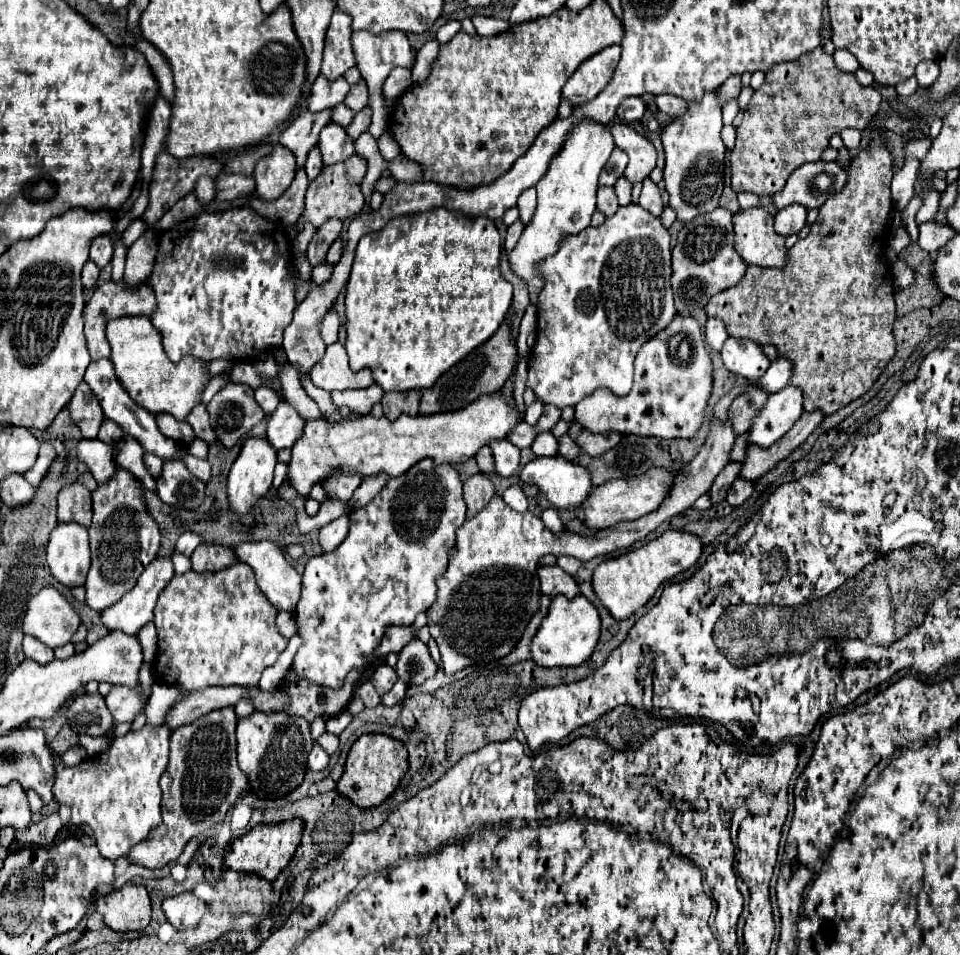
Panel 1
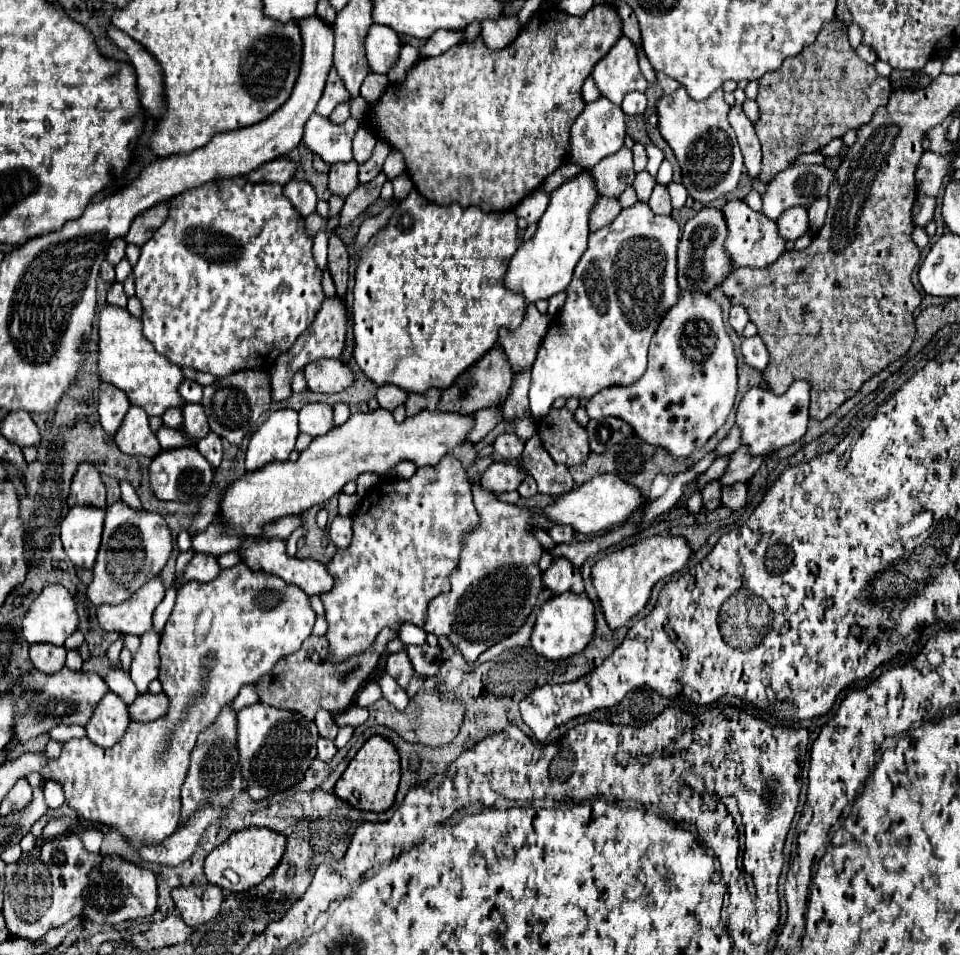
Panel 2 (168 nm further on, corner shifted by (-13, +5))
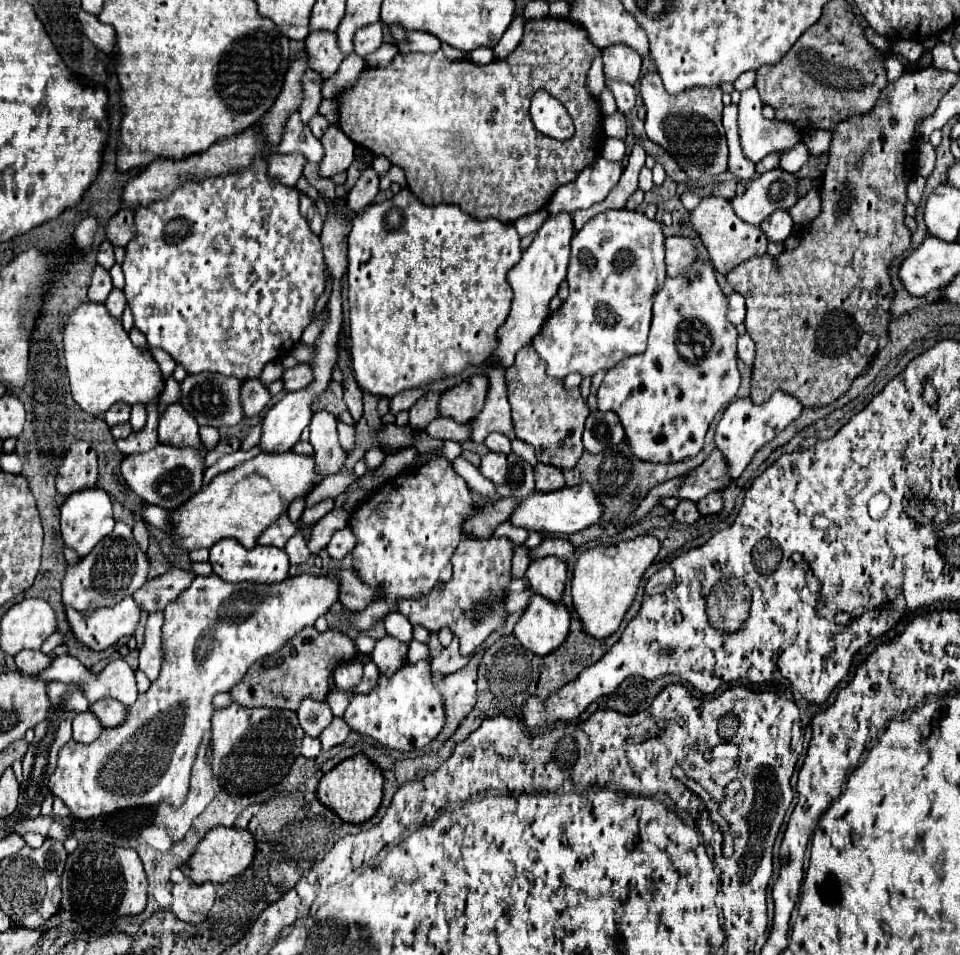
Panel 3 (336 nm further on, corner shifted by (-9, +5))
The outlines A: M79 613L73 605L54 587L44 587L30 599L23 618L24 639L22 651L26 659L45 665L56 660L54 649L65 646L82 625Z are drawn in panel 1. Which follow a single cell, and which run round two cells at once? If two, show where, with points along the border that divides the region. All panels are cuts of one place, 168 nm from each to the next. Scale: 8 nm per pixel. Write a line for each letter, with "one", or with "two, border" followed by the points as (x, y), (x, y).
A: two, border (24, 635), (30, 634), (38, 638), (53, 650)

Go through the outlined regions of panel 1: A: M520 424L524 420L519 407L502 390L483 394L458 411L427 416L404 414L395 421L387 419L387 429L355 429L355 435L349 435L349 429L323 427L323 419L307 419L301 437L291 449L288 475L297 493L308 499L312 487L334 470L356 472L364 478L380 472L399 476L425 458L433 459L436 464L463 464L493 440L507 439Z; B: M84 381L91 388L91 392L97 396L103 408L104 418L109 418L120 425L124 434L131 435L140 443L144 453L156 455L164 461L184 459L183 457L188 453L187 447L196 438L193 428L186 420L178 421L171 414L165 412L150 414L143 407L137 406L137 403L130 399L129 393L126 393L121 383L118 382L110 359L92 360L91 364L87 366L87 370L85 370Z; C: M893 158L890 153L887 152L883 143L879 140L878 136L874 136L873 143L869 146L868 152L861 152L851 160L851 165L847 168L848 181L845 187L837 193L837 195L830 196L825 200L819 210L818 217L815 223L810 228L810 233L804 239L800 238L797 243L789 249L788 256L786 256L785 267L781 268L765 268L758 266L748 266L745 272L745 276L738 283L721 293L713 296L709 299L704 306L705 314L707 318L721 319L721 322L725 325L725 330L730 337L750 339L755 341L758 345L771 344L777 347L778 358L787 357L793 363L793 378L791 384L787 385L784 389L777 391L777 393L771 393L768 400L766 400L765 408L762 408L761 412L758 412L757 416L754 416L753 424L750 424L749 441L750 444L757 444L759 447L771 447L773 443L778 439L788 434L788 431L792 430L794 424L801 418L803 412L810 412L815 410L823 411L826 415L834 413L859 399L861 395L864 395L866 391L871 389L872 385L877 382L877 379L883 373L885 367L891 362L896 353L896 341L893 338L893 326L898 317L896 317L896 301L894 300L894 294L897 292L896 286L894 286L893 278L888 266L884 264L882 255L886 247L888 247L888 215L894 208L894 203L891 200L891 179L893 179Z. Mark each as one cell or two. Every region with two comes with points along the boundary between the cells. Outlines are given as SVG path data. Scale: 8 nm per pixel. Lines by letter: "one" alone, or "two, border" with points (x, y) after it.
A: one
B: two, border (155, 414), (154, 421), (158, 429), (165, 436), (176, 439), (187, 446)
C: two, border (791, 384), (796, 385), (802, 391), (802, 408), (804, 411)

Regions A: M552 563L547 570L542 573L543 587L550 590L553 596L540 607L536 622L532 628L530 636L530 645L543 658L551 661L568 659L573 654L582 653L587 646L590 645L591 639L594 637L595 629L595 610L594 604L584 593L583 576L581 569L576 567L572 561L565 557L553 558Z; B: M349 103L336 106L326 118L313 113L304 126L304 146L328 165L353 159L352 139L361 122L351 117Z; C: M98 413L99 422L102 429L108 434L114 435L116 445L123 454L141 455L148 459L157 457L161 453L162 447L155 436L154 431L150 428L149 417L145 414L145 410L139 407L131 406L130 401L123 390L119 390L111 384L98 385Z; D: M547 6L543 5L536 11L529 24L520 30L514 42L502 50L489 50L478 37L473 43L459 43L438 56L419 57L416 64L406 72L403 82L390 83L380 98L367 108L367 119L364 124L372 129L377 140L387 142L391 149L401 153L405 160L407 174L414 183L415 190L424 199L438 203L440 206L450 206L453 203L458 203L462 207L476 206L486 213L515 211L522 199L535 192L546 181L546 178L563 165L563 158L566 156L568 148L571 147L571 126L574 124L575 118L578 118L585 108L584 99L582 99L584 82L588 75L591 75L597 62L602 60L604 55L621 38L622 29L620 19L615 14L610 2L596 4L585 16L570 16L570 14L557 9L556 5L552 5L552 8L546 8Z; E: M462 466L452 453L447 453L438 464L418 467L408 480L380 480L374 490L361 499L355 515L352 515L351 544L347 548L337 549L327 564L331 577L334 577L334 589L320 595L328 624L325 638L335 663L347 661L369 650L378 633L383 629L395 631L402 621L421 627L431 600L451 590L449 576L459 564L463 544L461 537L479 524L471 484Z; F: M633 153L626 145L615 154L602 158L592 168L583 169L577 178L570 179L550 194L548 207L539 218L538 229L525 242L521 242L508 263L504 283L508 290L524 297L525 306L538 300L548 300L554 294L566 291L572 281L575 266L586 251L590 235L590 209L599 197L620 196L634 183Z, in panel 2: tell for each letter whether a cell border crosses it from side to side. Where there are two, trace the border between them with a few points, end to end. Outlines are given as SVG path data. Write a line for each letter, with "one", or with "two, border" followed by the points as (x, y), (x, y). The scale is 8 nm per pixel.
A: two, border (583, 593), (565, 591), (553, 595)
B: two, border (327, 116), (333, 123), (341, 123), (348, 117), (351, 117)
C: two, border (131, 406), (125, 413), (115, 435)
D: one
E: one
F: two, border (588, 169), (593, 183), (599, 196)

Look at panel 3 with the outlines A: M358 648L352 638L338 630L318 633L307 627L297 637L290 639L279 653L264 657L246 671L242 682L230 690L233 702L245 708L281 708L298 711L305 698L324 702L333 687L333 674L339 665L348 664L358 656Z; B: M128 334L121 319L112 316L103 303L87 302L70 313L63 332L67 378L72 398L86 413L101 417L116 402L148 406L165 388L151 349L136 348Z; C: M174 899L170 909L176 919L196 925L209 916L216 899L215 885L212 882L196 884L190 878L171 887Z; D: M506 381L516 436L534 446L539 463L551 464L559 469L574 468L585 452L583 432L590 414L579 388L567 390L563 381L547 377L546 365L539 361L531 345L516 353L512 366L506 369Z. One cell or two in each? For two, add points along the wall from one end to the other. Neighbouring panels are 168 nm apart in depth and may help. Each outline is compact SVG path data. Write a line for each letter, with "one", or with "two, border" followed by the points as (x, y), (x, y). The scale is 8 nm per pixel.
A: one
B: one
C: one
D: one

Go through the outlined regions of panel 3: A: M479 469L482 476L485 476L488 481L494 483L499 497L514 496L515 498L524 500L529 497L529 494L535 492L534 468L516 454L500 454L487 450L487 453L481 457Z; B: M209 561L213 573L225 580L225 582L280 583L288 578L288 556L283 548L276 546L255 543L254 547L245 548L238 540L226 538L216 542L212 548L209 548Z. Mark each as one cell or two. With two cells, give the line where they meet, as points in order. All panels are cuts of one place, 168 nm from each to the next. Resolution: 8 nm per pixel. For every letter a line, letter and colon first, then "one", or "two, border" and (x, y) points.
A: one
B: one

